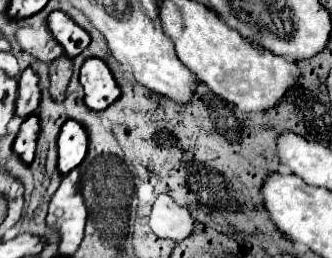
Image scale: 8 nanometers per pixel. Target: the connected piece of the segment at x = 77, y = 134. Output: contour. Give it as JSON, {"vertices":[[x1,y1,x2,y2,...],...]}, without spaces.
{"vertices":[[71,123,71,127,63,127,59,133,59,171,67,175,75,169,87,155,87,131,81,123]]}

